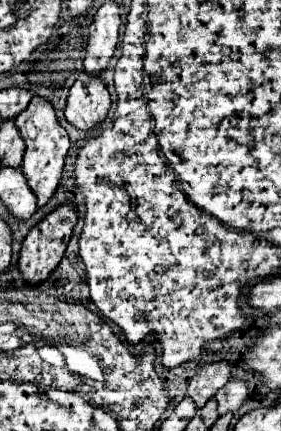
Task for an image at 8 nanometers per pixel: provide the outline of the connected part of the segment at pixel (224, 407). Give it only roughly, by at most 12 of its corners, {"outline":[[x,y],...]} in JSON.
{"outline":[[230,379],[218,393],[218,413],[238,411],[248,397],[244,379]]}

